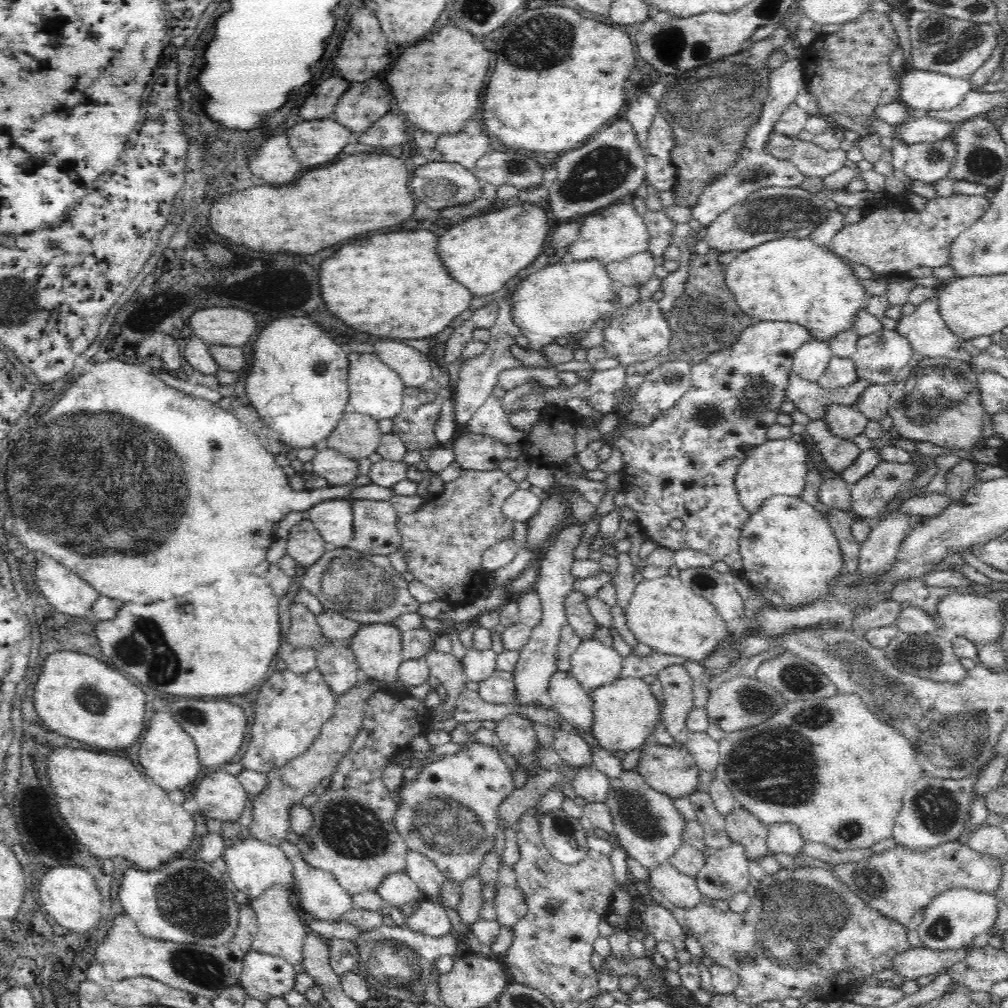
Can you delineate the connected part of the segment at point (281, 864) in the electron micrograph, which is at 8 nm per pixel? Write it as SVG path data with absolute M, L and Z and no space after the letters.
M251 837L235 841L235 844L231 847L224 847L222 856L227 864L227 872L231 881L235 884L237 890L248 895L248 899L253 901L275 884L282 885L288 891L295 893L293 864L280 846Z

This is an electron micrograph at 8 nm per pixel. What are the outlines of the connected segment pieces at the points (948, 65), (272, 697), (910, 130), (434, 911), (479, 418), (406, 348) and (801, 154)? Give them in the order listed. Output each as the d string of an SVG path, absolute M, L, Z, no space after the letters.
M912 11L908 19L912 42L910 64L913 69L938 72L956 78L970 78L998 46L998 30L992 25L923 11Z
M313 668L310 672L296 674L285 669L275 670L257 687L258 700L251 739L241 763L246 770L266 773L282 768L311 747L321 728L335 711L336 699L332 689L324 681L324 675Z
M926 116L922 118L908 118L902 125L898 125L898 138L894 141L901 141L904 144L918 144L921 142L936 142L945 139L948 136L953 136L955 134L957 125L954 123L946 123L942 120L932 119Z
M425 898L420 900L413 913L405 920L406 928L433 938L440 938L450 933L453 930L451 924L444 907Z
M493 394L478 408L466 425L468 433L484 434L501 439L504 444L522 444L531 432L520 431L510 425L508 414L502 409L502 397Z
M384 340L384 342L374 344L374 350L376 350L378 358L382 360L384 364L387 364L400 375L406 387L421 387L432 376L430 358L428 358L426 354L418 352L416 348L411 347L408 342L400 344L400 342Z
M798 137L789 160L804 176L824 178L844 168L847 158L846 151L842 149L820 149L813 141L804 141Z

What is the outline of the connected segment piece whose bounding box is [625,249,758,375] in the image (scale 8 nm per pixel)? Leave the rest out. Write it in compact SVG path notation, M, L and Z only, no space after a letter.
M711 249L708 254L698 255L694 253L691 256L690 272L686 284L684 284L684 292L680 294L675 305L668 312L663 312L663 317L672 331L671 343L654 358L625 367L626 374L644 375L652 369L658 368L663 362L671 360L687 360L692 365L698 364L698 362L706 360L708 354L730 348L738 340L738 336L745 328L757 323L756 318L744 314L732 291L726 286L725 277L728 266L718 261L719 255L720 252Z

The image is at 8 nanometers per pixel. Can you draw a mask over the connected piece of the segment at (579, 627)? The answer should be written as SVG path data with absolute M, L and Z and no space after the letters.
M574 589L574 592L568 594L566 600L566 615L567 622L572 630L576 631L576 634L583 641L594 639L594 631L598 626L587 604L588 597Z

